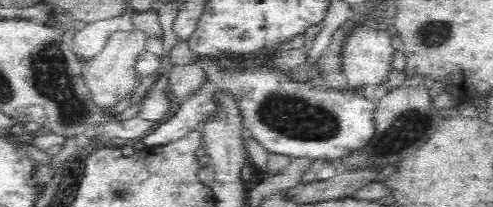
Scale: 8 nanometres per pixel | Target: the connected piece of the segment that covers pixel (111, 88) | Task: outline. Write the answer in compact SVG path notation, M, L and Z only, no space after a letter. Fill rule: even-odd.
M136 28L130 30L130 32L114 32L108 38L102 52L96 54L90 63L84 65L83 79L88 89L90 89L90 94L94 97L96 105L109 109L126 95L132 94L134 88L138 86L135 63L138 55L145 50L144 46L147 40L146 34Z

